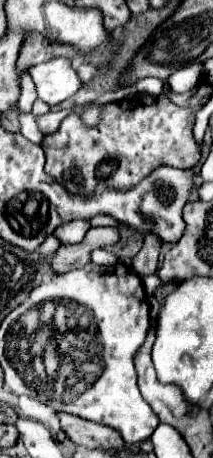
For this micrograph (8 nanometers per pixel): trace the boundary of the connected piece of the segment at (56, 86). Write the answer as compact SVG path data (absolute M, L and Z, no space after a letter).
M53 58L45 64L37 64L29 70L29 74L35 80L39 98L49 106L71 98L83 86L71 60L65 58Z

